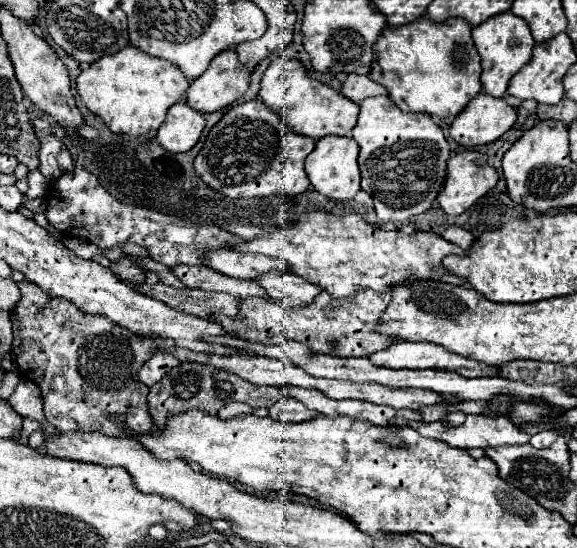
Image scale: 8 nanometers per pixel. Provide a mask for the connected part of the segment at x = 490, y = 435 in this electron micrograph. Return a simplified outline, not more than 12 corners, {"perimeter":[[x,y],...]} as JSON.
{"perimeter":[[468,414],[464,424],[410,422],[456,448],[528,444],[506,416]]}

